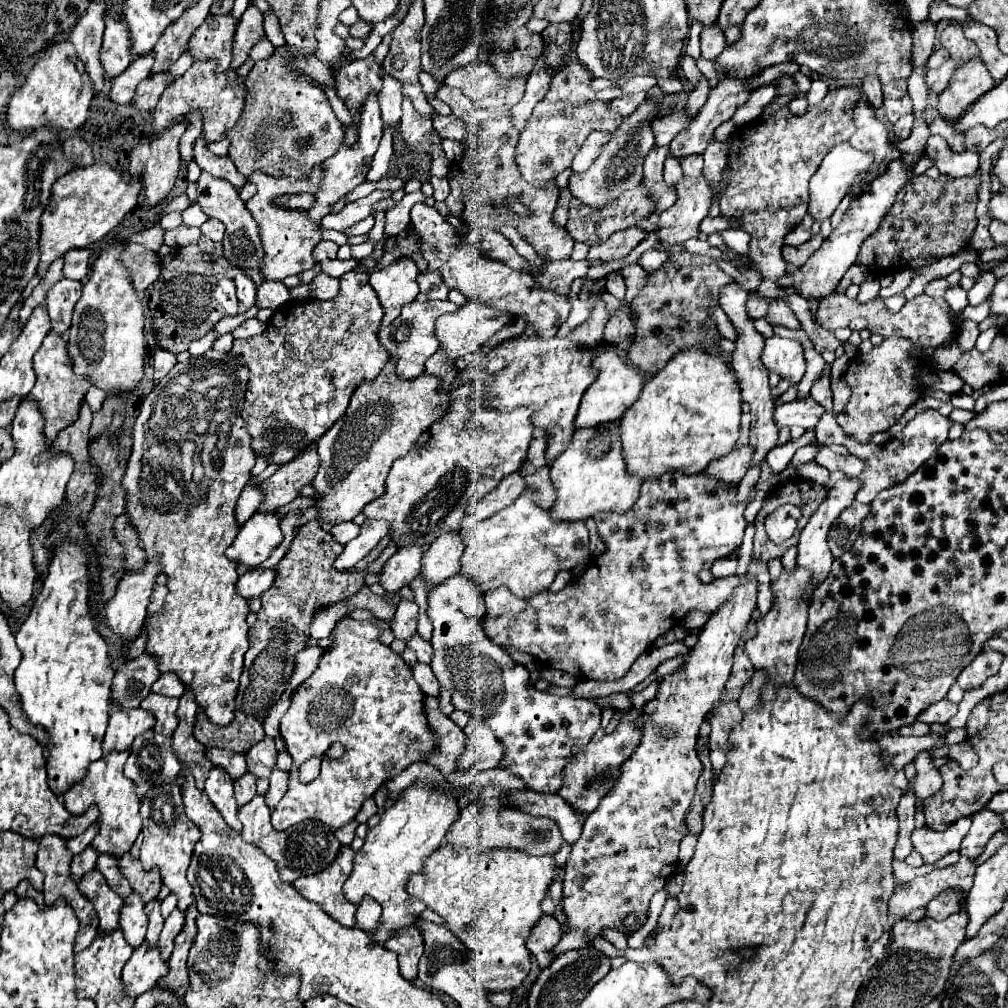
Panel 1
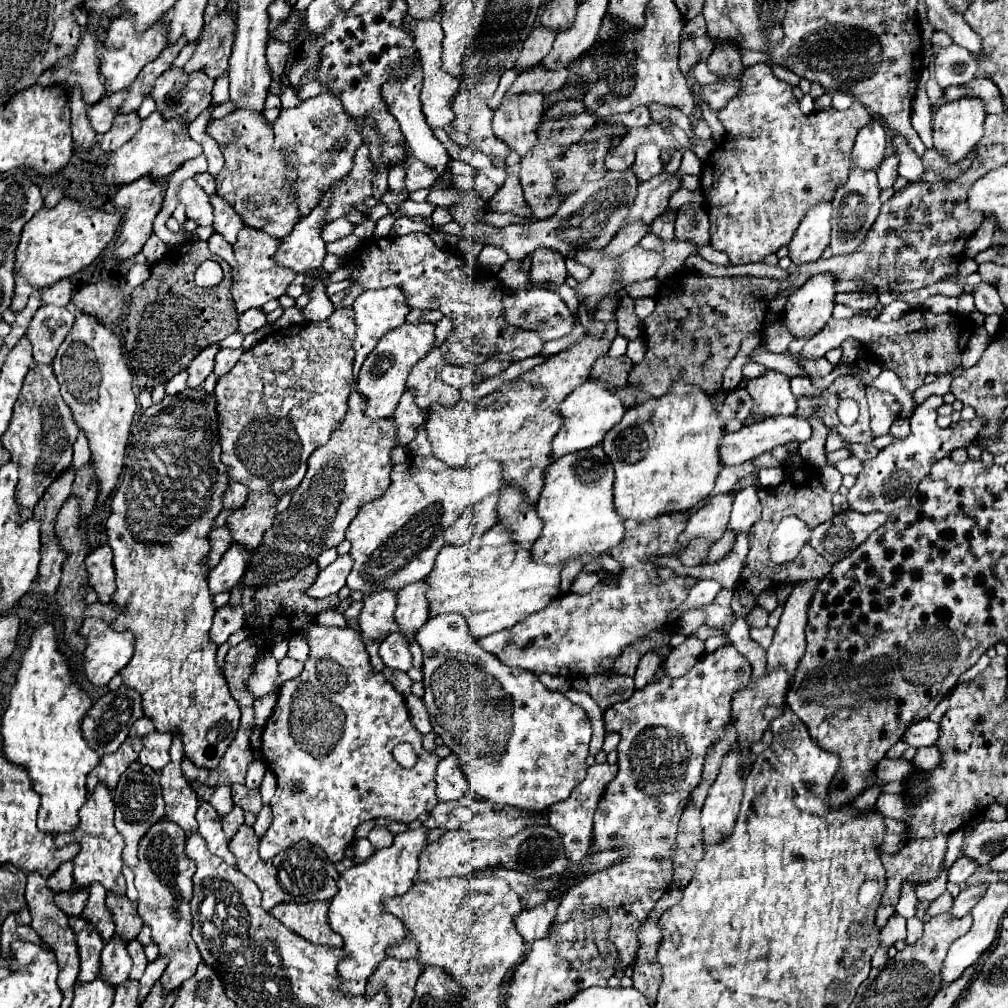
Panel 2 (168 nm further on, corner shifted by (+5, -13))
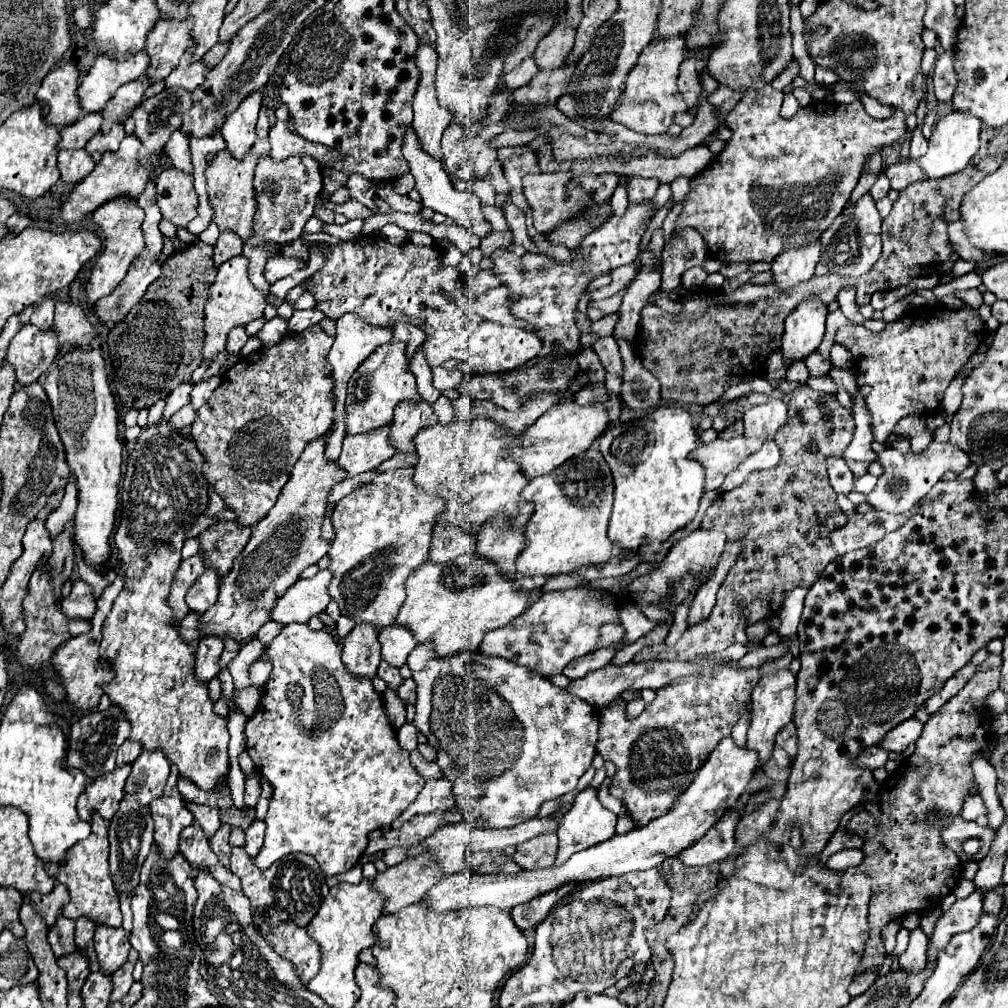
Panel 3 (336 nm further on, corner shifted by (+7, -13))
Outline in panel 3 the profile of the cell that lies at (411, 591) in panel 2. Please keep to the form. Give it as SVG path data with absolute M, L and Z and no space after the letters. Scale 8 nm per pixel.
M391 624L379 634L379 644L381 644L381 660L385 660L389 666L401 668L407 662L409 652L417 646L415 638L407 632L407 628L395 628Z

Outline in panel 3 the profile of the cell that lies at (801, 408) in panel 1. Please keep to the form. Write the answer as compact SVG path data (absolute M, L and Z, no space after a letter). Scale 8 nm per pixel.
M737 436L733 440L713 440L691 452L691 458L705 468L705 492L717 490L725 476L735 470L747 456L757 452L765 440Z

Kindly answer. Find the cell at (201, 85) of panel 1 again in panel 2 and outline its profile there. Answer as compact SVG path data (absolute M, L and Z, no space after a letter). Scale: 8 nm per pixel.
M153 112L143 120L141 130L111 154L109 168L105 170L105 178L107 182L113 180L115 184L133 182L145 174L155 176L155 180L159 180L173 174L177 166L181 166L185 160L191 160L199 154L203 154L203 148L189 136L189 122L181 120L179 116L165 120L161 112Z

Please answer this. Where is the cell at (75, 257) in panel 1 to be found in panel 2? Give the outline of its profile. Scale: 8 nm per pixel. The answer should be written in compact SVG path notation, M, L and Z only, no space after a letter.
M69 278L65 280L57 280L53 286L47 286L41 290L41 298L43 304L53 304L53 306L65 306L69 304L73 296L73 284Z

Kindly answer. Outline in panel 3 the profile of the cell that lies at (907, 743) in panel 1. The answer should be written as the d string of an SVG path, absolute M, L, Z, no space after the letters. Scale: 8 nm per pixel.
M839 828L839 830L835 832L835 838L831 838L831 840L829 840L829 846L821 852L821 856L819 856L819 866L823 868L825 862L827 862L827 858L829 858L833 852L839 852L839 850L843 850L843 848L859 848L859 844L861 844L861 840L859 840L857 836L851 836L849 832L845 832L843 828Z

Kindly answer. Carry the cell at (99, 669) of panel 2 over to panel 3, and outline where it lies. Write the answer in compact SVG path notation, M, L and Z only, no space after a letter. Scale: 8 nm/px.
M89 634L69 638L67 644L59 646L55 656L51 658L51 666L53 666L53 672L57 674L59 682L65 688L67 702L77 710L97 708L101 694L103 694L103 684L107 684L113 676L111 666L99 656L99 640L93 640Z

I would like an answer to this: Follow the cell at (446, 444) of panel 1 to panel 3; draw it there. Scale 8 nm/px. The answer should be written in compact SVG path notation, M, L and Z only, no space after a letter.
M399 468L379 474L377 478L373 478L371 484L355 488L335 506L331 514L335 538L327 552L333 580L327 586L327 594L339 604L343 616L353 618L357 624L371 624L377 632L395 622L395 616L405 600L403 580L427 560L431 532L435 526L435 512L439 512L441 508L443 500L435 500L433 496L415 492L415 488L411 488L411 468Z

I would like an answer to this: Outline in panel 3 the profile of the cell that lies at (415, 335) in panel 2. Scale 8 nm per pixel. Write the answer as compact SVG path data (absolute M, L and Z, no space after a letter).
M387 342L377 348L361 366L359 372L347 384L345 400L345 434L365 434L387 426L393 420L393 410L399 402L419 402L421 396L415 388L415 376L407 370L407 358L403 352L403 342Z

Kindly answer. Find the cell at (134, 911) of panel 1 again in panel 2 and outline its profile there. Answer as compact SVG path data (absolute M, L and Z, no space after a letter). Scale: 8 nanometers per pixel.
M113 934L101 952L101 974L109 976L109 980L119 986L125 978L129 978L131 968L133 960L127 952L127 942L119 934Z

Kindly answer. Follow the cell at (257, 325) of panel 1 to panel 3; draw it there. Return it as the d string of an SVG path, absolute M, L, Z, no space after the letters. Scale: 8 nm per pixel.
M213 376L211 380L199 382L199 384L193 386L193 390L191 390L191 402L189 404L193 406L195 412L207 402L207 398L213 394L213 390L219 386L219 382L221 382L221 378L219 376Z

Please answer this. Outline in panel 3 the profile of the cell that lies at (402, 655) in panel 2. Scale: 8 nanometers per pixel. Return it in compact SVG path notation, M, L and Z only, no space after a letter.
M383 662L379 666L379 670L377 670L377 676L381 680L385 680L387 688L391 688L391 690L397 690L403 684L403 678L399 674L399 668L387 668L387 664L383 664Z

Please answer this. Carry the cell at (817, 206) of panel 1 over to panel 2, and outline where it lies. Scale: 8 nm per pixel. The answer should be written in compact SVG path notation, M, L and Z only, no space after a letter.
M829 200L817 202L805 210L797 232L789 242L789 258L795 264L807 264L821 258L831 238L831 212L833 204Z

